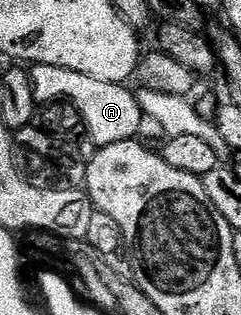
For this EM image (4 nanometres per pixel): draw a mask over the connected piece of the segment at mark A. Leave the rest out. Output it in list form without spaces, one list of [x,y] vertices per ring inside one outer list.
[[[33,65],[29,69],[34,103],[45,106],[55,102],[69,102],[80,110],[85,135],[93,138],[95,145],[111,144],[135,139],[144,123],[144,115],[138,104],[137,95],[129,92],[126,84],[100,82],[88,78],[88,74],[76,74],[76,70],[64,70],[60,66]]]

